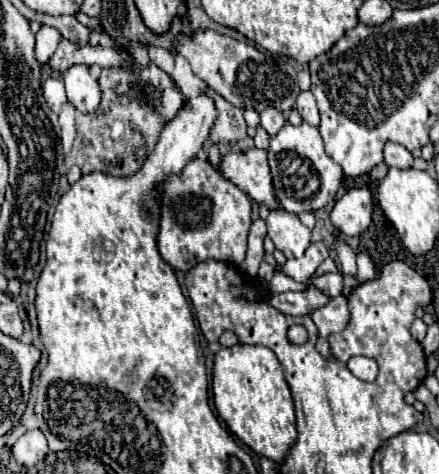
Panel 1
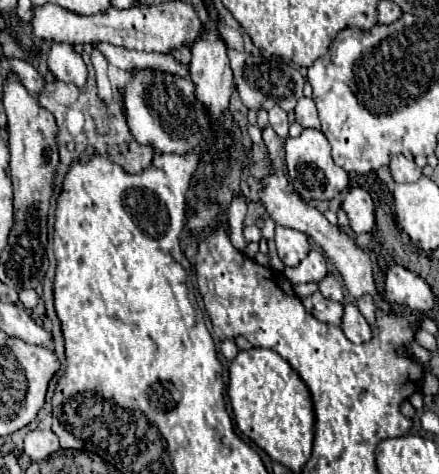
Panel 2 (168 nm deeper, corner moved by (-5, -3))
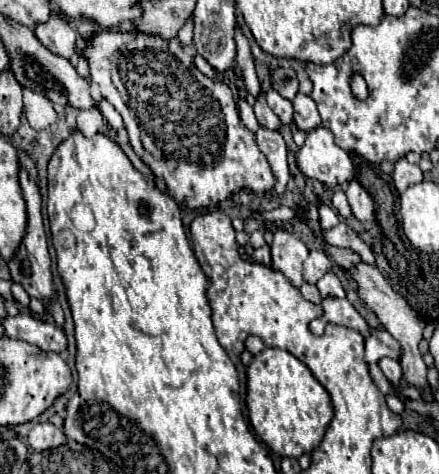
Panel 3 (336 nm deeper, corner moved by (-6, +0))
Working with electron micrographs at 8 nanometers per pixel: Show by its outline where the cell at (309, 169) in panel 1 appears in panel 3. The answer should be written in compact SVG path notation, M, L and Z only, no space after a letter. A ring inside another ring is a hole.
M319 126L307 134L305 144L295 154L297 168L325 186L341 186L353 180L353 162L345 150L333 142L331 130Z

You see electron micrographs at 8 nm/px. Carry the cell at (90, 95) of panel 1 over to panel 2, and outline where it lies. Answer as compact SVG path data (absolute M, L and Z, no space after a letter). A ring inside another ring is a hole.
M52 43L50 45L48 69L64 83L74 83L78 87L86 85L86 77L88 77L86 65L70 43Z

